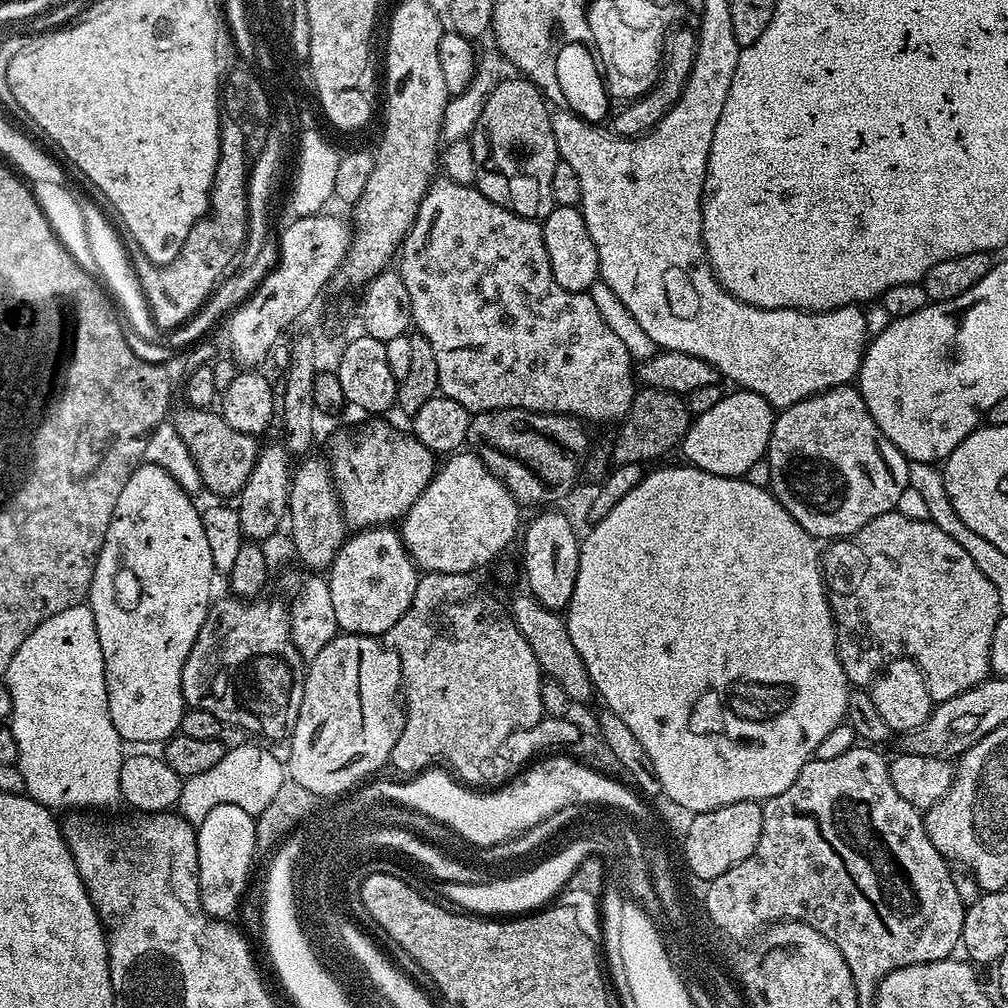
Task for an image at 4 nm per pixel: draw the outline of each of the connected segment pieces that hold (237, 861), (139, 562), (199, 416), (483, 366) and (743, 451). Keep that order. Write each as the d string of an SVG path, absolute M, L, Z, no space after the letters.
M219 804L200 821L196 833L200 901L213 918L232 918L249 887L248 875L254 872L256 821L242 806Z
M141 463L122 486L122 494L118 494L112 521L94 566L86 603L94 614L94 626L102 646L110 718L121 741L129 745L163 745L179 733L186 711L182 666L186 666L186 658L214 600L210 547L206 542L201 509L196 508L192 500L195 499L168 471L158 465Z
M184 406L173 413L172 423L199 470L203 487L222 496L237 495L256 465L260 449L257 437L230 426L223 415L213 409Z
M447 178L437 179L429 184L428 192L418 206L412 229L408 231L408 237L404 239L398 252L398 271L402 282L406 282L407 293L410 294L412 323L415 331L422 333L426 342L432 344L434 362L438 362L439 395L454 398L454 402L458 402L458 406L462 406L470 414L503 408L521 408L527 412L560 412L563 416L579 416L588 422L593 420L596 424L623 420L638 391L638 380L634 375L634 364L632 368L627 339L614 334L614 330L606 326L606 318L602 318L598 306L594 306L591 294L562 290L562 286L558 286L554 270L550 270L550 254L546 254L543 227L537 221L522 218L503 203L495 204L478 189L479 187L459 184Z
M735 389L732 392L725 393L713 409L706 410L705 414L695 417L689 423L688 430L681 440L680 452L691 467L702 469L703 472L714 474L716 477L739 479L747 475L754 463L765 457L776 412L772 405L753 391Z

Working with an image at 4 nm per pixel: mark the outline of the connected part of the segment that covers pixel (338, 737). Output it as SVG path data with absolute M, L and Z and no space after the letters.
M339 634L327 642L310 660L304 673L302 710L298 710L298 722L287 745L286 772L291 780L298 782L298 786L306 786L306 790L316 795L336 798L342 794L339 792L355 789L376 774L371 772L387 765L392 758L394 742L398 742L398 734L404 725L401 678L400 655L383 639Z

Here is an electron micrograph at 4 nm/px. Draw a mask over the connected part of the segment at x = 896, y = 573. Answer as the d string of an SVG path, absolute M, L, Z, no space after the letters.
M893 510L886 514L878 514L878 518L866 522L866 526L858 529L851 544L852 557L848 560L848 588L852 593L845 598L844 609L841 612L839 609L835 613L838 629L838 651L841 660L844 662L844 671L848 674L849 685L863 685L860 684L864 680L863 672L879 673L889 660L901 658L916 661L916 665L924 671L928 689L933 701L936 702L948 700L951 696L962 694L973 688L975 684L980 684L983 680L989 679L990 642L994 638L994 626L998 626L1002 615L1000 603L998 602L998 590L994 590L994 582L990 582L990 578L986 578L986 574L982 574L982 570L978 570L978 566L974 566L970 554L966 554L966 550L962 550L962 546L958 546L958 542L954 542L954 538L950 538L950 534L938 530L938 526L927 518L911 520L910 517L903 516L900 510Z

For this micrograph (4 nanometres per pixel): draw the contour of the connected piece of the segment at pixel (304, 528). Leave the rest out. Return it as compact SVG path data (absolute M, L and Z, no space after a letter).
M312 457L301 459L290 478L288 535L292 539L297 561L300 560L312 572L322 572L331 567L338 550L346 542L346 525L339 495L332 481L331 467L325 459Z

